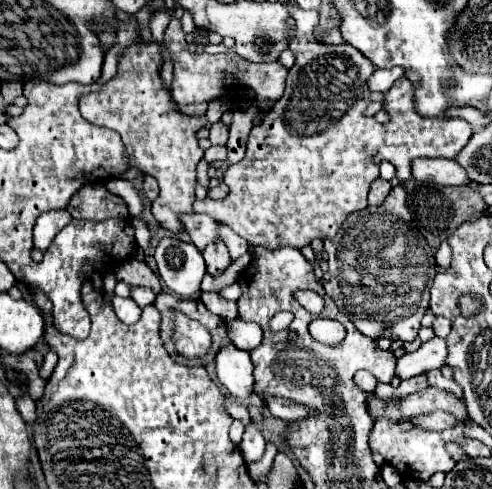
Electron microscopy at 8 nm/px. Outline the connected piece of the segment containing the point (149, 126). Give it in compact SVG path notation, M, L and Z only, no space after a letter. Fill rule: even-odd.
M138 40L120 58L118 74L102 84L98 92L80 98L80 112L88 122L116 130L124 140L130 168L138 166L144 174L158 180L160 196L152 202L152 214L162 228L178 234L184 230L180 216L194 214L196 164L204 154L204 150L198 148L196 132L206 126L206 118L184 116L176 110L176 102L160 80L160 66L160 46L154 40Z

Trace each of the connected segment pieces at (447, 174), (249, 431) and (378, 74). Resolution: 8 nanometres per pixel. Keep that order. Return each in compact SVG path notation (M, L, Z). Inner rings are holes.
M418 158L412 162L412 176L420 182L434 184L470 184L468 174L456 160L448 158Z
M250 424L246 428L242 444L240 444L240 452L242 452L244 460L246 460L246 464L258 462L264 456L264 448L266 448L266 440L262 438L260 430L254 424Z
M394 66L388 70L376 70L368 78L368 88L378 90L378 92L388 92L392 88L392 84L402 76L404 76L404 68L400 68L400 66Z

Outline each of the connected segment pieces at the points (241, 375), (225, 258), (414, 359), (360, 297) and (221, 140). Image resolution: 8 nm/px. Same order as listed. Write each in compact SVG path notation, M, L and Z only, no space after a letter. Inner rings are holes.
M234 344L222 348L216 356L218 380L238 402L246 400L252 394L252 386L254 386L252 368L254 366L250 362L250 354L238 350Z
M218 240L216 244L210 244L202 250L202 256L204 256L204 262L206 262L206 270L210 276L220 276L228 266L230 266L230 256L228 256L228 250L224 246L222 240Z
M432 338L430 342L422 344L416 352L404 354L396 360L396 372L426 372L432 368L442 368L448 354L446 338Z
M400 184L394 186L382 206L368 206L362 212L350 214L342 224L340 232L332 240L324 240L324 250L328 254L326 262L328 262L330 280L324 282L322 286L326 294L336 302L336 306L354 322L354 326L372 340L390 338L390 340L412 342L418 334L422 316L428 310L430 288L436 276L436 260L428 242L424 240L420 230L412 224L412 216L406 206L404 188Z
M222 122L212 124L212 126L210 126L208 140L210 140L212 144L226 144L226 140L228 140L228 126L224 126Z

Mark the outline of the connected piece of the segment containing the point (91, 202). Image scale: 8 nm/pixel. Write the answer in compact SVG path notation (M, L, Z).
M88 184L80 188L68 208L72 218L78 220L108 220L108 218L128 218L126 202L108 192L104 184Z

